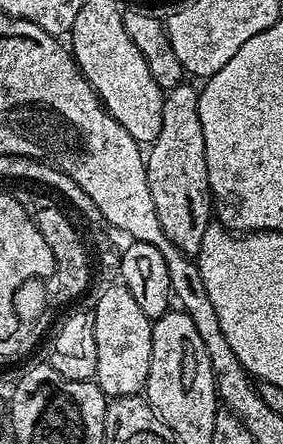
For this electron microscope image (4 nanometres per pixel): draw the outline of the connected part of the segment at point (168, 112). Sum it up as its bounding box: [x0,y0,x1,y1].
[145,83,215,258]

